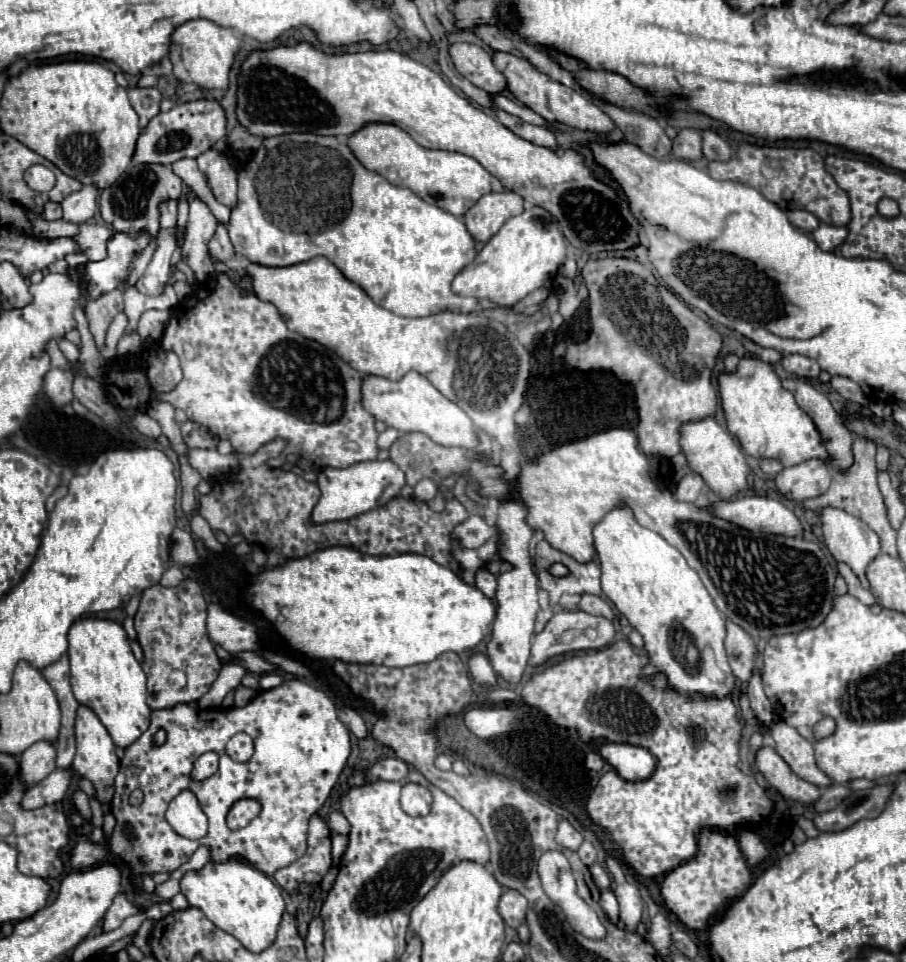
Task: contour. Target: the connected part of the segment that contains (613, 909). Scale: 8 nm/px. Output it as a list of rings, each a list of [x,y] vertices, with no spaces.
[[[602,890],[602,898],[600,898],[600,906],[606,912],[606,916],[610,918],[610,922],[618,924],[620,920],[620,910],[618,910],[618,900],[614,896],[612,890]]]

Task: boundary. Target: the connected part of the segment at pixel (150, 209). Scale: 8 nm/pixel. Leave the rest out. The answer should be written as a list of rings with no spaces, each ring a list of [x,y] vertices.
[[[138,164],[138,166],[128,166],[126,174],[122,174],[114,186],[106,188],[100,192],[100,214],[102,218],[114,226],[118,232],[130,234],[130,238],[136,238],[138,234],[146,232],[150,236],[150,242],[146,250],[138,252],[138,258],[134,258],[134,270],[136,278],[140,278],[150,264],[154,252],[156,252],[156,236],[160,232],[160,204],[168,200],[178,200],[182,196],[182,186],[184,182],[172,172],[170,166],[162,164]]]

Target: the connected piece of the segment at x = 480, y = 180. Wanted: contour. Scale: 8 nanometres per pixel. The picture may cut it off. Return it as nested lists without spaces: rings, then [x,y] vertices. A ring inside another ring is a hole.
[[[370,122],[370,126],[362,126],[362,130],[356,130],[348,138],[348,146],[364,168],[382,174],[394,186],[410,188],[424,202],[434,204],[454,216],[462,216],[476,204],[480,196],[504,190],[502,182],[482,168],[474,158],[460,152],[422,148],[408,132],[394,124]]]

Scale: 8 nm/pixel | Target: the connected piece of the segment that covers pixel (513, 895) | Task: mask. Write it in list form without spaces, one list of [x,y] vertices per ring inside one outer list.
[[[506,890],[498,902],[498,912],[504,918],[504,922],[508,926],[518,928],[520,924],[526,922],[526,910],[528,910],[528,902],[522,894],[518,894],[516,890]]]

